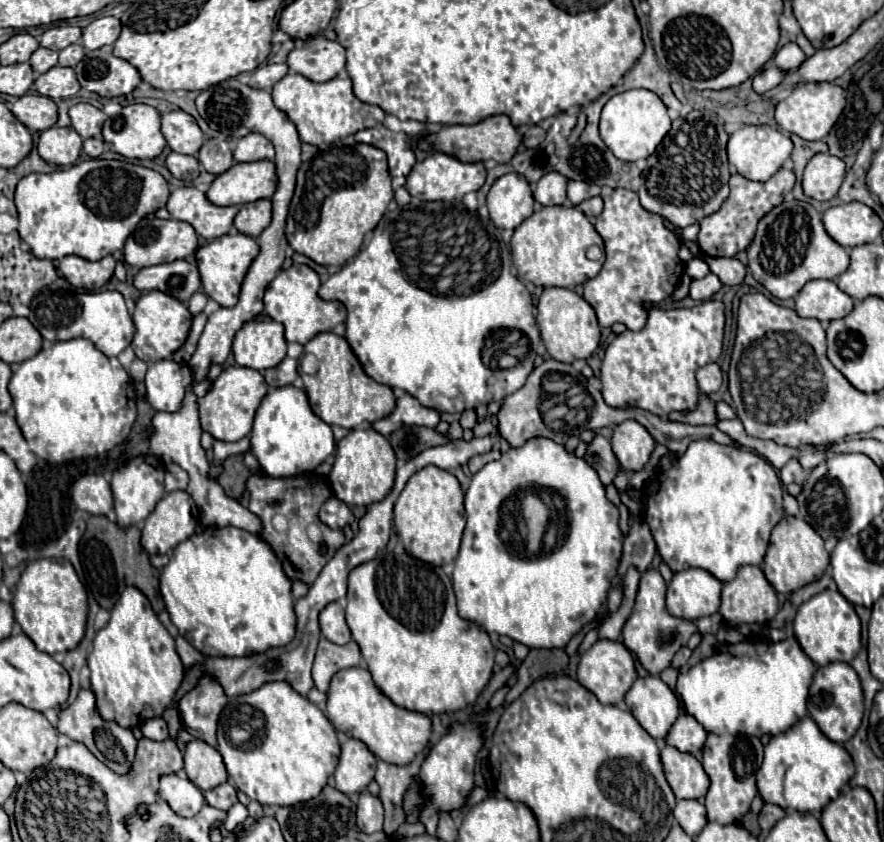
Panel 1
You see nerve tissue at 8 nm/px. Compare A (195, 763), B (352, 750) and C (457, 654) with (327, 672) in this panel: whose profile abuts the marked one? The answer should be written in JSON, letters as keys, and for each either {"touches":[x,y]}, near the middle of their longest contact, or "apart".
{"A":"apart","B":"apart","C":{"touches":[359,649]}}

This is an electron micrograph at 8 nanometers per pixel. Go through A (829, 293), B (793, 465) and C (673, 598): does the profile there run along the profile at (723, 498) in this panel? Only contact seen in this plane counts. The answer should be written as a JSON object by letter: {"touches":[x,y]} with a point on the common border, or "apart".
{"A":"apart","B":{"touches":[779,479]},"C":{"touches":[704,570]}}

